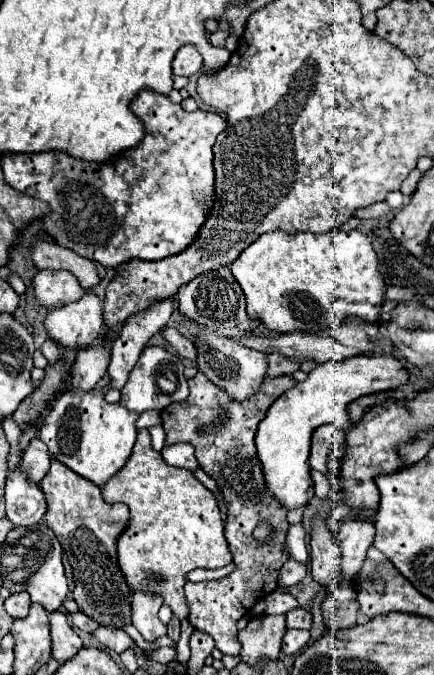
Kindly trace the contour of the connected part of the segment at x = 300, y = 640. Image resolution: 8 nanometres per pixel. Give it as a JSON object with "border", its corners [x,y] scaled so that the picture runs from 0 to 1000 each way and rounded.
{"border":[[[661,932],[647,956],[647,967],[657,970],[684,970],[707,953],[712,953],[712,935],[689,935],[689,932]]]}

